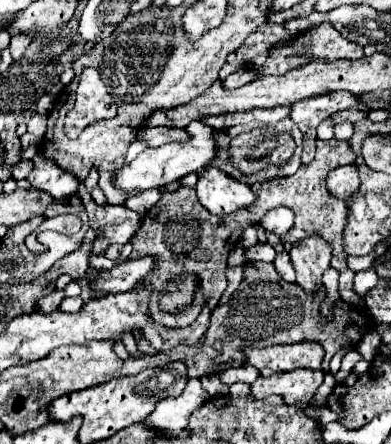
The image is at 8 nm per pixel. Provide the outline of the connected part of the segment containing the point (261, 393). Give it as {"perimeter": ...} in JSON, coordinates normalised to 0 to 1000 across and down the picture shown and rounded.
{"perimeter":[[[747,833],[747,838],[706,838],[696,847],[665,847],[645,869],[645,896],[680,896],[691,887],[716,887],[731,910],[783,919],[803,878],[824,865],[829,838],[824,833]]]}

